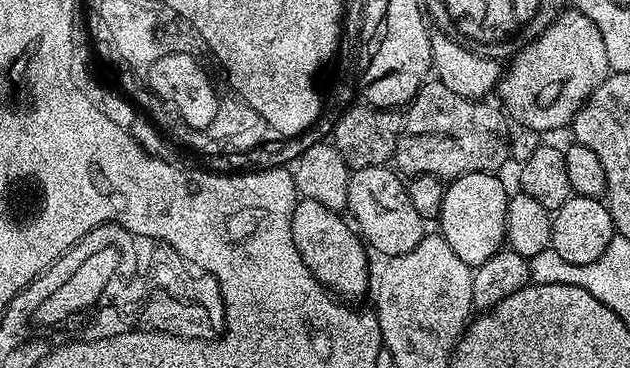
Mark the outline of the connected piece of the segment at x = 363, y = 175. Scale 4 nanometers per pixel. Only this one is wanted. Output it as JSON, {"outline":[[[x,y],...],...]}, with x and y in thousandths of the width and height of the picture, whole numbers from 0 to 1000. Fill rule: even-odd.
{"outline":[[[619,448],[581,451],[559,470],[551,571],[578,660],[594,688],[597,679],[608,690],[610,704],[656,685],[656,674],[668,663],[675,633],[675,595],[665,584],[662,565],[656,565],[656,543],[649,543],[646,495]]]}

